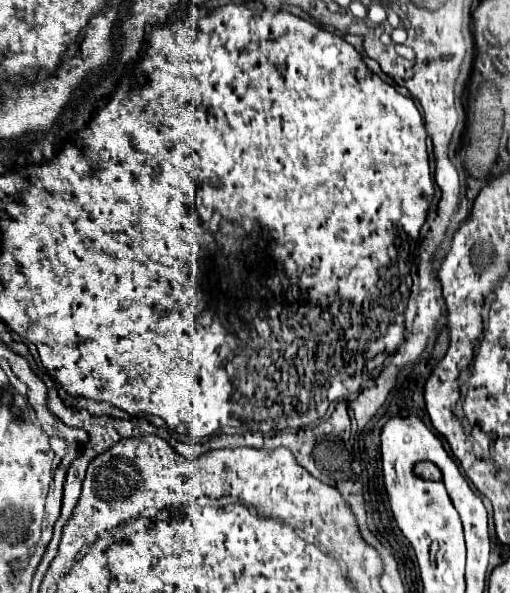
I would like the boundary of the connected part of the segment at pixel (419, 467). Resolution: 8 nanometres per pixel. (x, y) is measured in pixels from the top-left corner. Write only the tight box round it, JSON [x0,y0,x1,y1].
[413,462,441,480]

